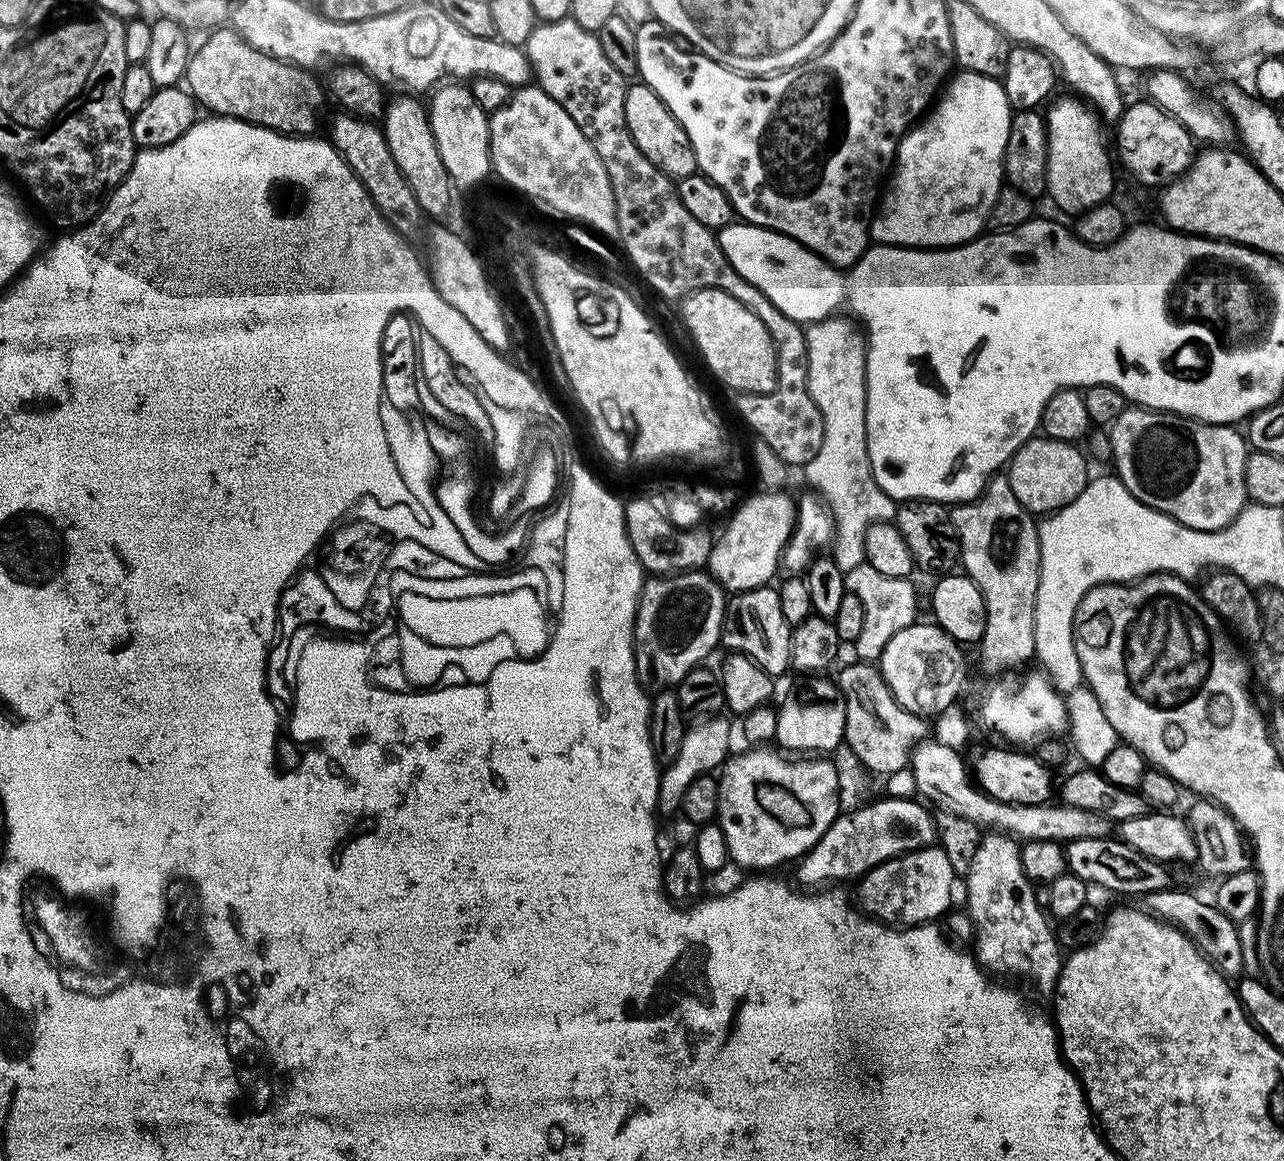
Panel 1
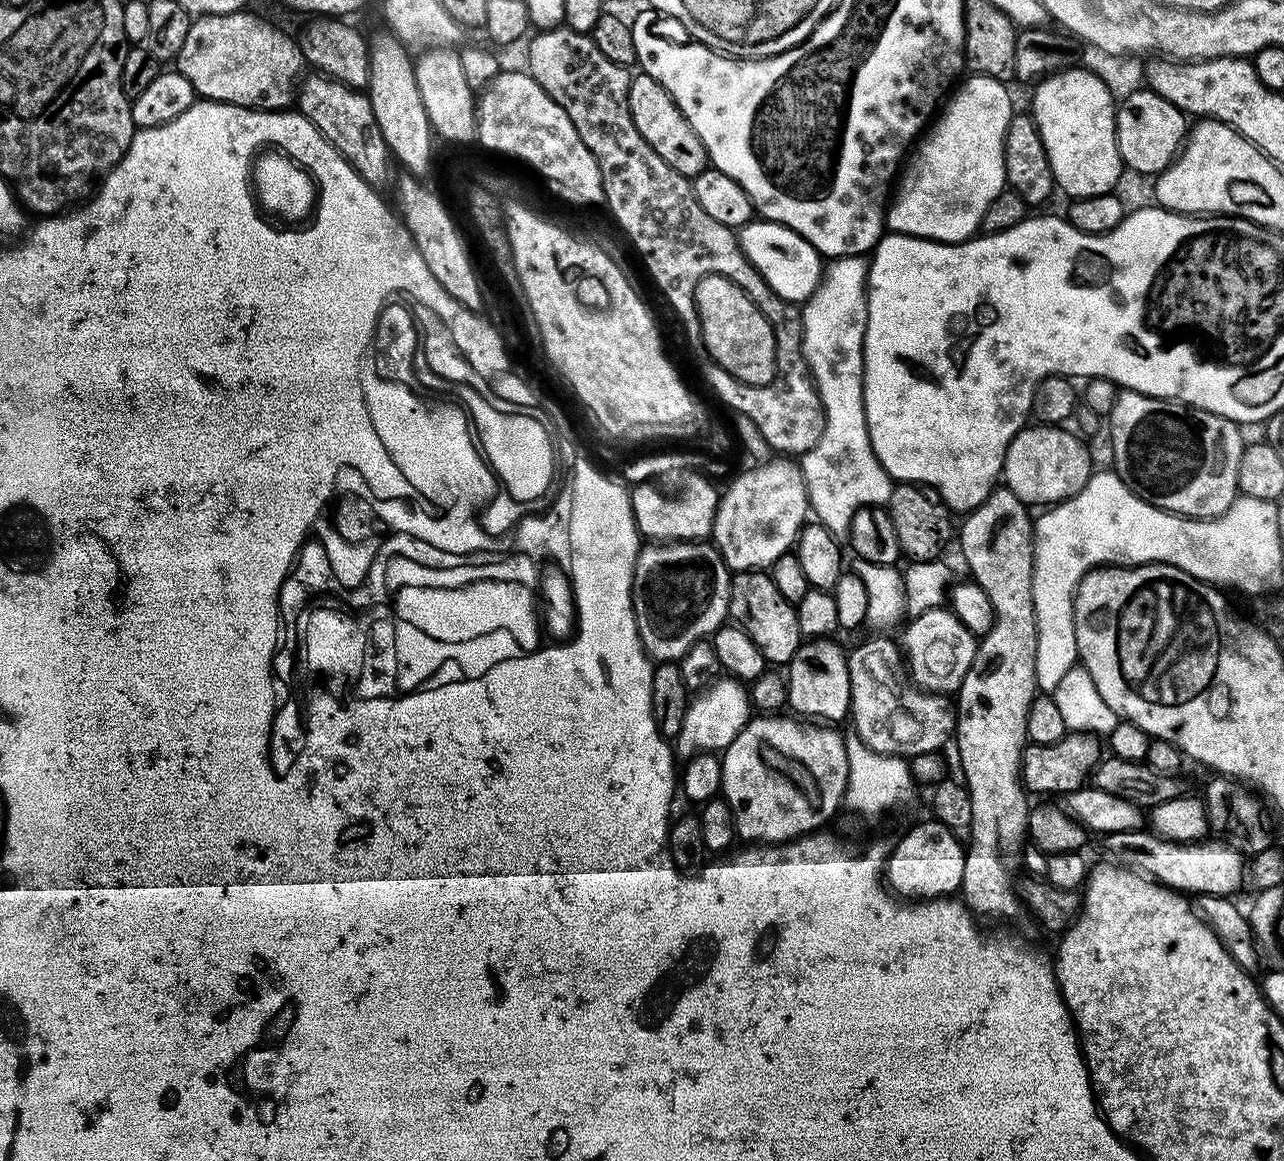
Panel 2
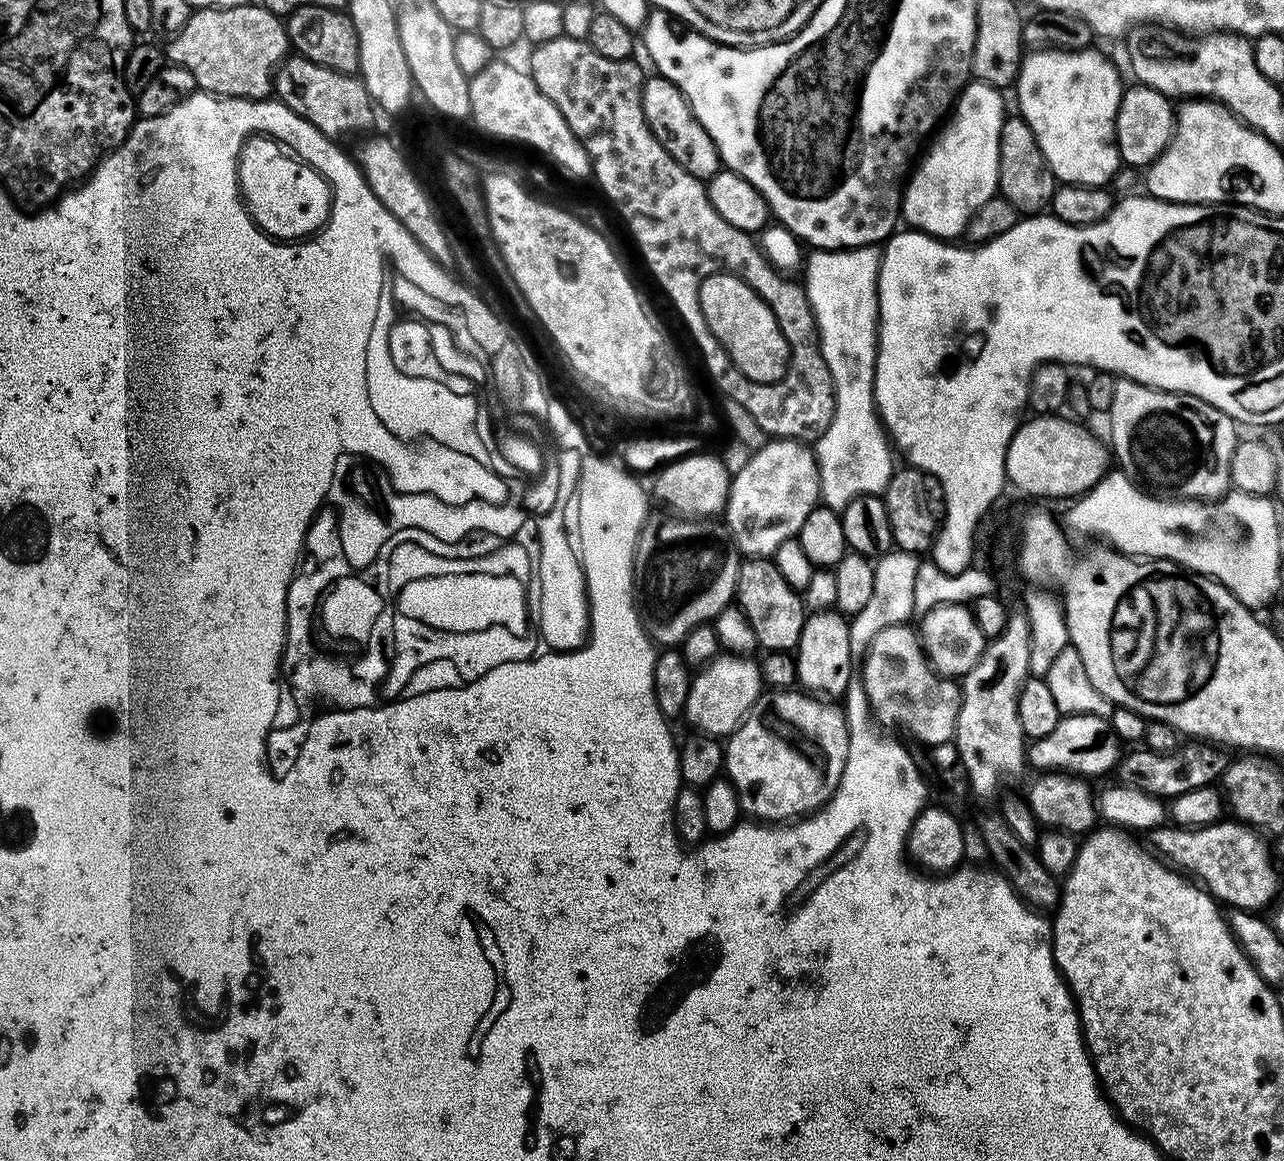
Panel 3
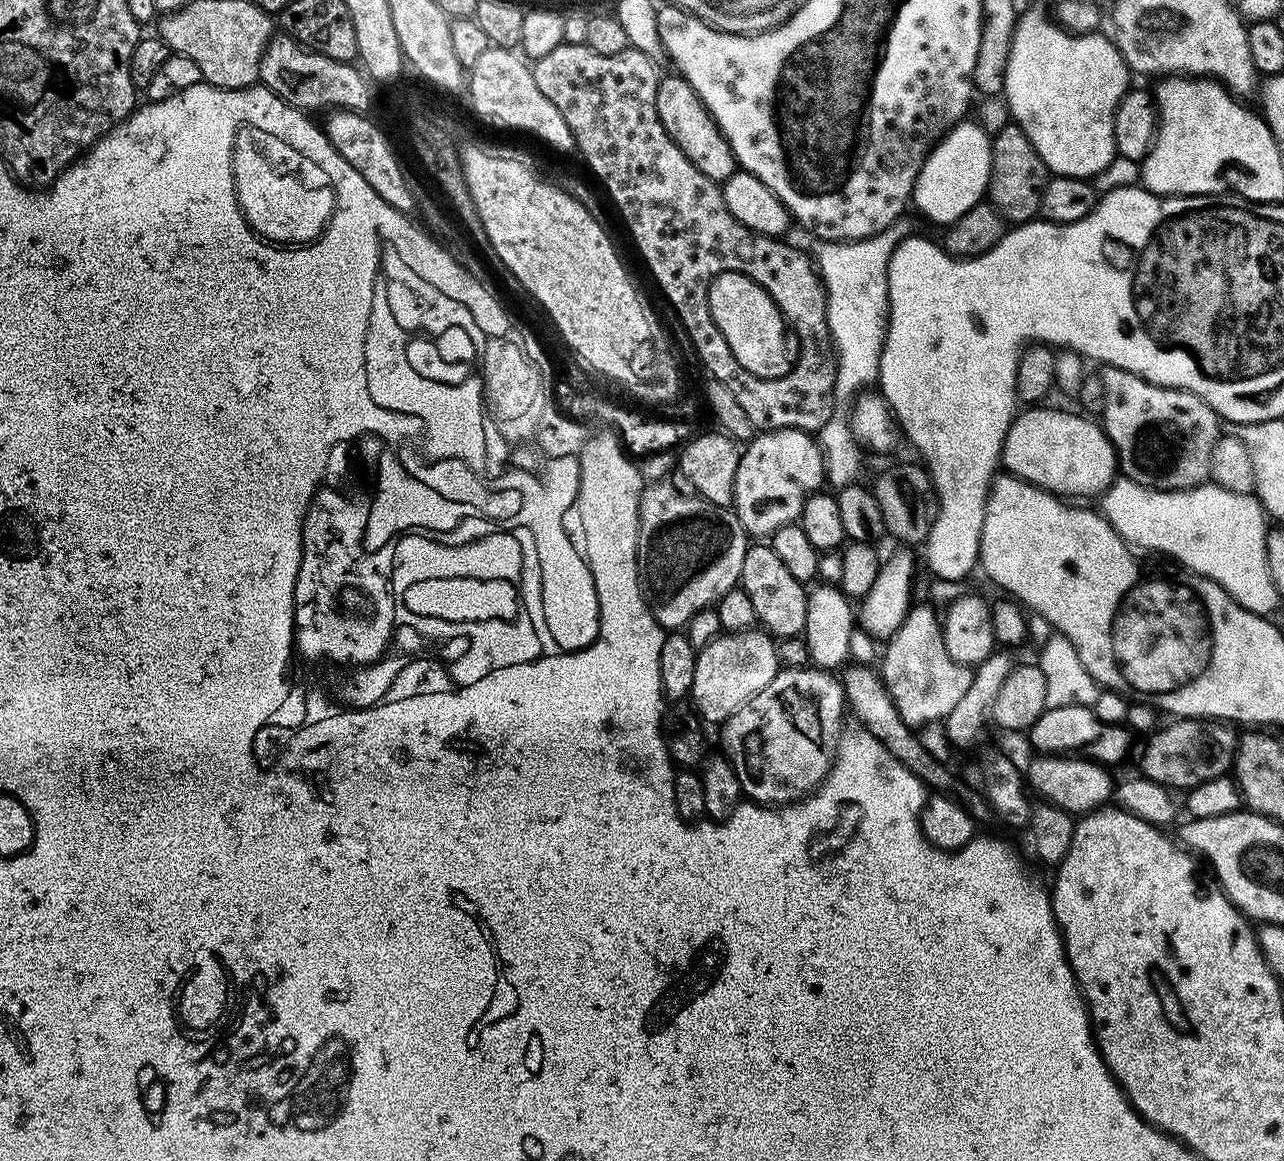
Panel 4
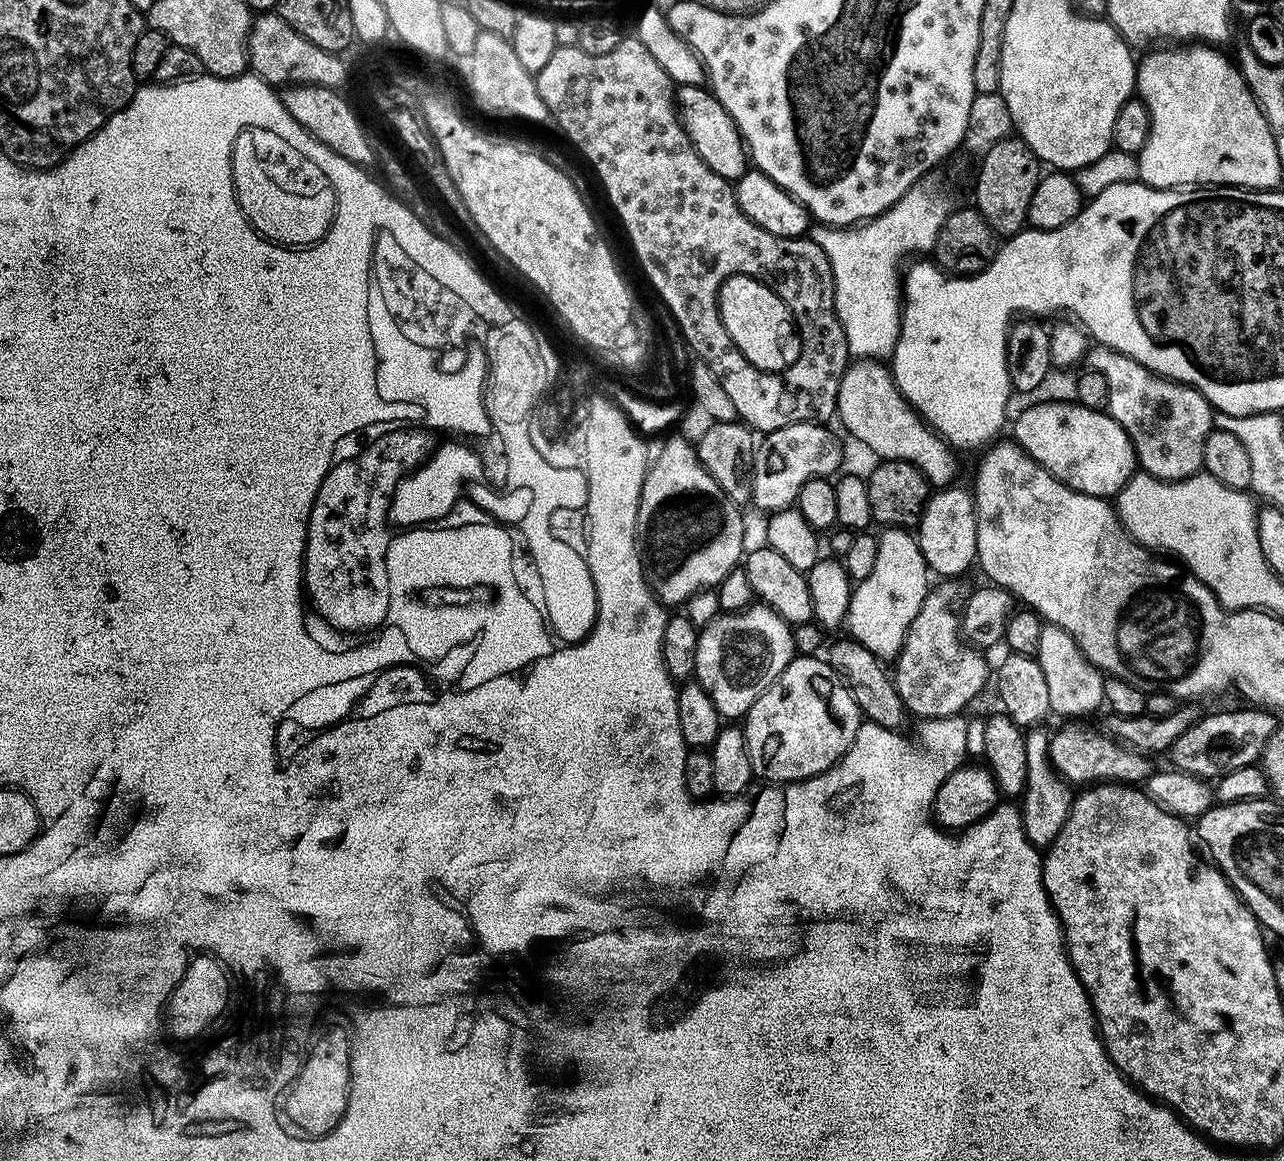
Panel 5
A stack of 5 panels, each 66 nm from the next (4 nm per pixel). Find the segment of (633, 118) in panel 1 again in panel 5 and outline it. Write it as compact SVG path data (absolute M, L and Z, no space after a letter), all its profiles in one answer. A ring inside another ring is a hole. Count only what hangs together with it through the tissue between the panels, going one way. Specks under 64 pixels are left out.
M679 85L674 92L674 104L683 125L683 135L692 144L702 162L729 182L735 182L749 171L750 157L744 147L744 139L736 128L730 114L717 102L707 87L701 85Z

